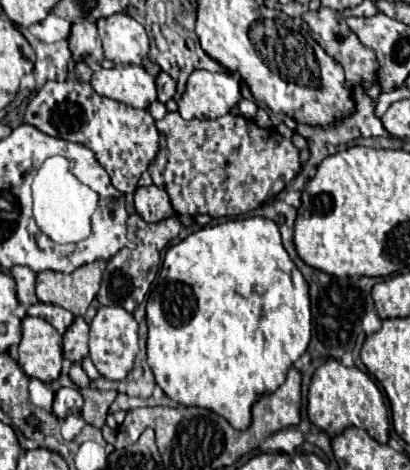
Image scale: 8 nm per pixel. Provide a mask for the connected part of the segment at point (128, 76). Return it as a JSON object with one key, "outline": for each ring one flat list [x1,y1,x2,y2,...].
{"outline":[[143,66,99,68,93,72,91,86,97,94,133,108,147,108,153,100,157,100,155,76,151,76]]}

